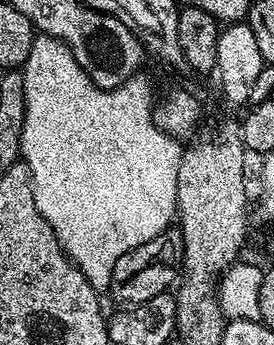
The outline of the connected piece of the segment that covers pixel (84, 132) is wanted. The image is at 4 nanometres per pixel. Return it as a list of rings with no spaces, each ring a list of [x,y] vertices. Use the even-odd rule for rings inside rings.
[[[43,34],[37,35],[34,46],[30,50],[30,58],[26,58],[22,71],[24,73],[24,89],[26,90],[26,122],[22,126],[20,155],[23,164],[30,170],[34,202],[38,206],[42,218],[46,218],[46,222],[54,230],[65,254],[75,262],[78,270],[82,270],[86,282],[90,282],[90,286],[97,290],[107,289],[111,285],[112,271],[118,258],[122,258],[122,254],[144,244],[144,156],[146,155],[144,140],[168,140],[172,137],[162,131],[152,117],[154,107],[152,84],[144,77],[144,74],[137,74],[131,76],[125,84],[117,88],[99,88],[86,74],[86,70],[82,70],[82,66],[78,66],[68,45],[62,43],[58,38]]]

